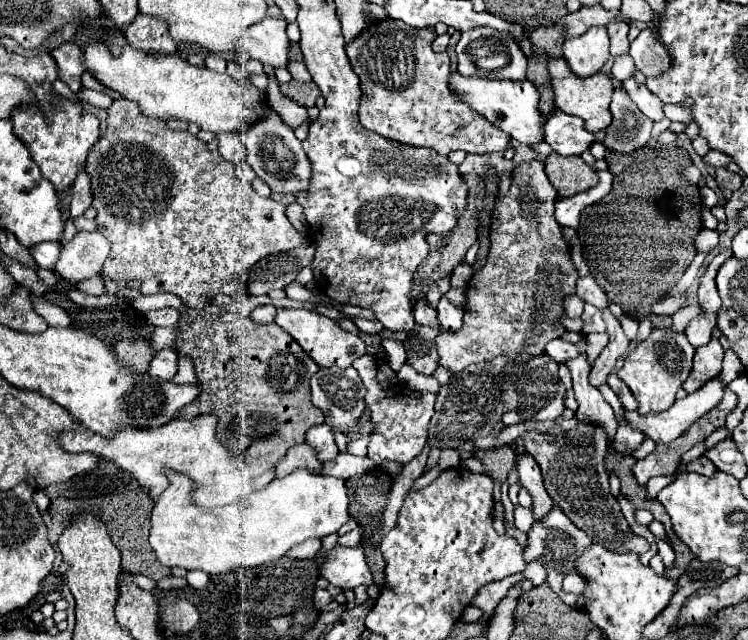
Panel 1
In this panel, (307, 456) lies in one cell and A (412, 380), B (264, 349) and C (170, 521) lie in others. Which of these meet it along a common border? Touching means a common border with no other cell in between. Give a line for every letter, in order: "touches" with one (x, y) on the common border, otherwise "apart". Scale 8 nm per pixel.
A: apart
B: touches (288, 449)
C: touches (298, 468)

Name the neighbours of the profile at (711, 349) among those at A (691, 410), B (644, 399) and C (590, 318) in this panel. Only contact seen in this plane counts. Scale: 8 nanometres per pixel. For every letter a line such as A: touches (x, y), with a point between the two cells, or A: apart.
A: touches (703, 383)
B: touches (691, 368)
C: apart

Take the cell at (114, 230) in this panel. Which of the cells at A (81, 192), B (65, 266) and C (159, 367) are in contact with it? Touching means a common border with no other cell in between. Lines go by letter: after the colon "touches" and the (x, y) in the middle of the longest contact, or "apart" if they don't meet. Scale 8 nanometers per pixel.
A: touches (90, 185)
B: touches (109, 249)
C: apart

